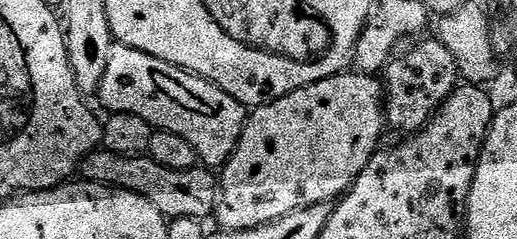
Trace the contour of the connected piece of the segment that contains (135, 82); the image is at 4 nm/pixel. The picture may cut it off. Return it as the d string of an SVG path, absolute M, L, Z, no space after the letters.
M114 43L107 62L107 74L103 74L99 89L100 96L106 113L135 114L154 129L187 138L197 151L198 161L205 166L223 166L233 157L247 119L245 105L210 80L126 44Z

